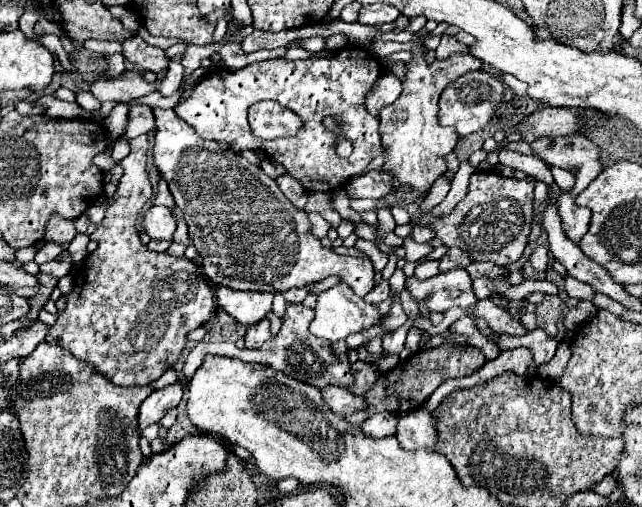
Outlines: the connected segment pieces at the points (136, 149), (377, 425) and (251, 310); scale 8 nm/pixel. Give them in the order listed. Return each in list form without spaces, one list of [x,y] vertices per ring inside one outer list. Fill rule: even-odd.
[[[142,135],[142,137],[136,137],[136,139],[130,141],[130,155],[120,161],[120,165],[122,165],[122,169],[124,169],[124,175],[122,175],[122,179],[120,179],[120,183],[118,183],[116,193],[114,193],[112,197],[108,197],[108,201],[110,201],[112,205],[108,207],[106,217],[102,219],[102,223],[100,223],[100,225],[96,227],[96,231],[92,233],[92,241],[96,241],[98,247],[96,247],[96,251],[92,251],[92,253],[82,261],[82,265],[80,265],[80,269],[78,269],[78,277],[74,275],[74,283],[76,283],[76,285],[74,285],[72,293],[66,295],[66,299],[68,299],[68,301],[66,301],[66,309],[58,315],[58,321],[56,321],[54,327],[50,329],[50,335],[46,337],[46,341],[48,341],[50,345],[60,345],[60,347],[68,349],[70,353],[74,353],[74,357],[78,357],[78,359],[90,363],[90,365],[92,365],[98,373],[102,373],[110,383],[120,385],[120,387],[150,385],[152,381],[156,381],[168,367],[172,367],[172,365],[178,361],[178,357],[182,355],[182,349],[184,349],[184,345],[186,345],[186,341],[188,341],[188,333],[194,331],[194,329],[198,329],[200,325],[204,325],[204,323],[208,321],[208,317],[210,317],[214,305],[216,305],[216,303],[214,303],[214,291],[210,289],[210,285],[206,283],[206,279],[204,279],[200,267],[198,267],[194,261],[190,261],[190,259],[186,259],[186,257],[174,257],[174,255],[170,255],[170,253],[154,253],[154,251],[150,251],[148,247],[144,247],[142,241],[140,241],[140,231],[138,231],[136,223],[138,223],[142,211],[146,209],[146,203],[152,201],[152,185],[150,185],[148,173],[146,173],[146,169],[144,169],[144,165],[146,165],[146,151],[148,151],[148,135]]]
[[[376,413],[376,415],[368,417],[366,421],[362,421],[362,425],[358,429],[364,435],[370,435],[370,437],[384,437],[384,435],[394,435],[396,433],[396,423],[398,423],[398,415]]]
[[[228,287],[216,289],[216,301],[238,323],[256,325],[272,309],[272,293],[266,291],[234,291]]]

